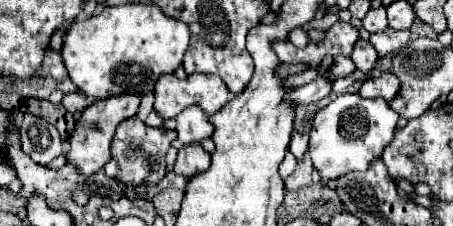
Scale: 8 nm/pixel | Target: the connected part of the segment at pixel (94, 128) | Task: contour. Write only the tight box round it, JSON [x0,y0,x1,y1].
[64,95,140,177]

